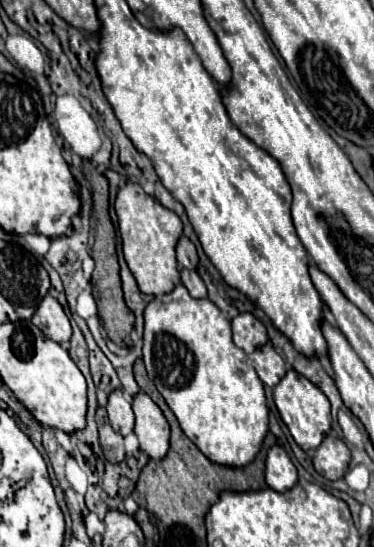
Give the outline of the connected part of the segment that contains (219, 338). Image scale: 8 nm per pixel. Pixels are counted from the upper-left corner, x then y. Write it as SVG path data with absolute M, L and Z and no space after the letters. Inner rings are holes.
M178 284L172 292L156 296L146 306L144 320L144 364L148 378L164 396L184 434L214 464L230 468L250 464L260 452L264 436L268 434L268 406L264 384L256 376L250 358L232 342L232 330L226 316L208 298L196 300L182 284Z

